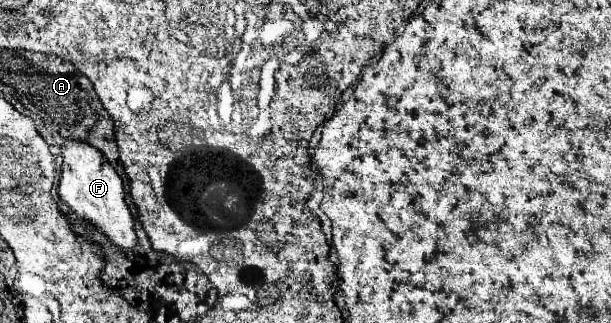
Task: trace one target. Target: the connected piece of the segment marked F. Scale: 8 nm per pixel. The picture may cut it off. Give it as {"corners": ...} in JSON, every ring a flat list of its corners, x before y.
{"corners":[[67,140,63,146,63,164,61,164,61,180,59,180,59,196,63,202,71,206,71,210,97,226,113,244,121,250,131,250,137,244,137,236,133,230,133,216,125,204,123,180,115,172,107,158,89,144,79,140]]}

